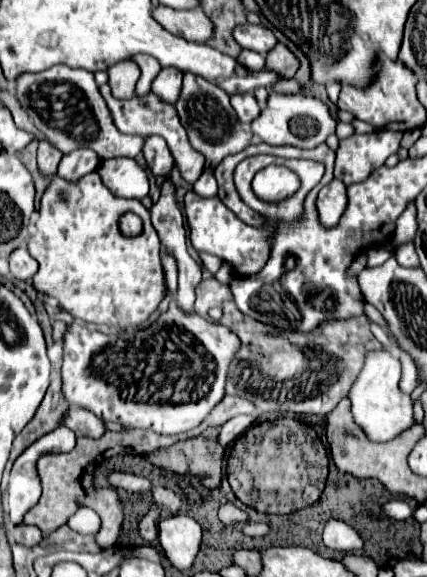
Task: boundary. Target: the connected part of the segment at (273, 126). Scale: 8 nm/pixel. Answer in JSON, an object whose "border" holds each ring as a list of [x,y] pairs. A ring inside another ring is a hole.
{"border":[[[272,91],[266,109],[252,121],[250,129],[258,139],[262,139],[268,145],[292,145],[300,149],[314,149],[320,143],[324,143],[328,135],[334,135],[336,125],[338,125],[336,117],[330,113],[328,105],[318,97],[302,93],[284,95]],[[292,121],[294,121],[294,133],[292,133]]]}

